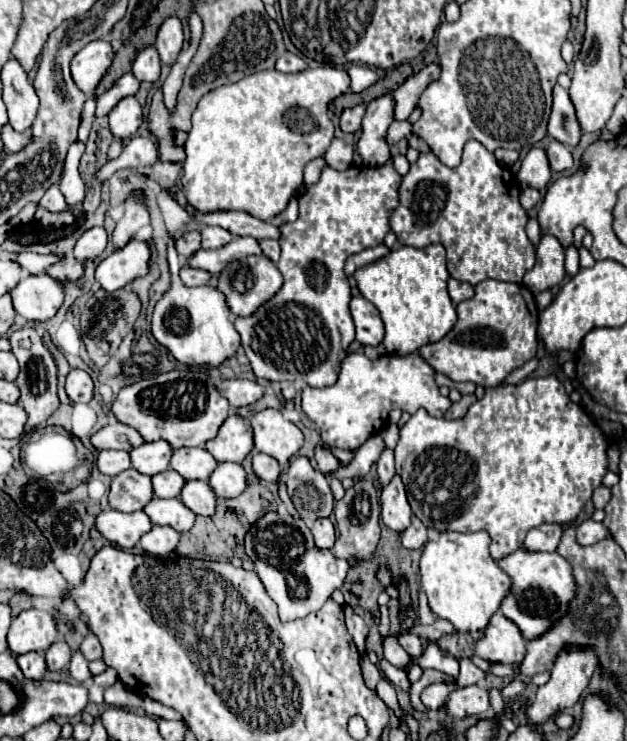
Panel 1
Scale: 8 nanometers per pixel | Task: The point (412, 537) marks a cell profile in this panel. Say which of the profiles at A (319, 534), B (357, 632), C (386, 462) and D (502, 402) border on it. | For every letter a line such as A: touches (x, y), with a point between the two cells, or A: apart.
A: apart
B: apart
C: apart
D: touches (421, 521)

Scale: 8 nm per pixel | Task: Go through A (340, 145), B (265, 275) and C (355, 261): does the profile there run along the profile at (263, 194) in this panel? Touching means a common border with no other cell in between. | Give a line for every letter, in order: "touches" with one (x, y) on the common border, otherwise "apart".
A: touches (328, 146)
B: apart
C: apart

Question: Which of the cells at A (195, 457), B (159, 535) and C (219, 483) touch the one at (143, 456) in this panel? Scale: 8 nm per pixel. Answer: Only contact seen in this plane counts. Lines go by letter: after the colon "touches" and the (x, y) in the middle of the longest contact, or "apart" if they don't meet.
A: touches (170, 458)
B: apart
C: apart

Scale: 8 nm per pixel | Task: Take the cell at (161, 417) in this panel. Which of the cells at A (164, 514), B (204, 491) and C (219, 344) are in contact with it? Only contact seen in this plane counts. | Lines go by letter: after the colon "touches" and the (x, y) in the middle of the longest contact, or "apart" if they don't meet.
A: apart
B: apart
C: touches (197, 365)

